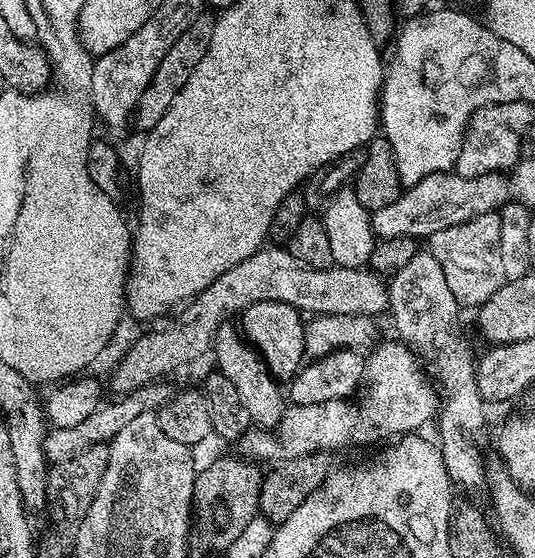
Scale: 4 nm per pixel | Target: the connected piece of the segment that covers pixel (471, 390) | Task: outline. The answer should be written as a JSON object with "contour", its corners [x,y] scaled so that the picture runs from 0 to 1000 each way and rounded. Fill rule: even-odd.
{"contour":[[[802,448],[776,450],[772,462],[763,468],[763,477],[748,482],[738,495],[727,496],[725,522],[729,527],[725,566],[736,572],[736,588],[746,595],[738,597],[764,616],[791,647],[800,649],[802,672],[826,708],[815,747],[815,762],[819,760],[815,794],[826,805],[830,835],[837,842],[841,858],[854,873],[856,867],[864,875],[893,875],[899,867],[903,873],[912,860],[912,830],[908,832],[907,821],[901,819],[901,801],[908,796],[912,724],[893,704],[893,685],[888,674],[890,638],[888,633],[879,633],[879,624],[871,618],[862,591],[856,590],[860,547],[845,527],[845,518],[837,514],[830,484],[822,484],[822,470],[815,470],[815,462]]]}

